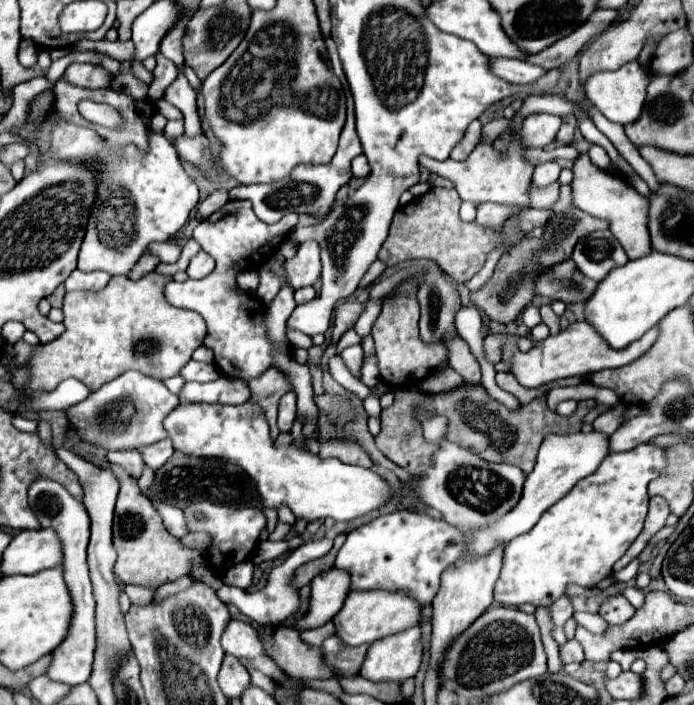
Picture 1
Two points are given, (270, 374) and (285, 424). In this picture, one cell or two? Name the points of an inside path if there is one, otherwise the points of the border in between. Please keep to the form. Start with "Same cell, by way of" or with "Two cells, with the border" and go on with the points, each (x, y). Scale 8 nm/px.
Two cells, with the border (282, 432), (277, 425), (278, 404), (281, 397), (283, 397), (286, 393), (288, 393), (291, 390)

